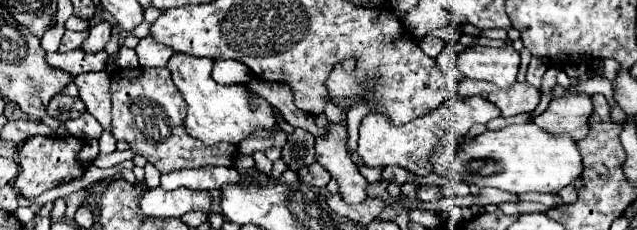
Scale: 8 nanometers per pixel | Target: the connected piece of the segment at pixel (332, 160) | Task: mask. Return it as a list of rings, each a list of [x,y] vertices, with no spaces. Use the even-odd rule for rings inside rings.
[[[329,121],[325,135],[315,137],[315,161],[339,183],[339,195],[345,203],[357,205],[367,199],[369,181],[357,171],[347,151],[347,125]]]

